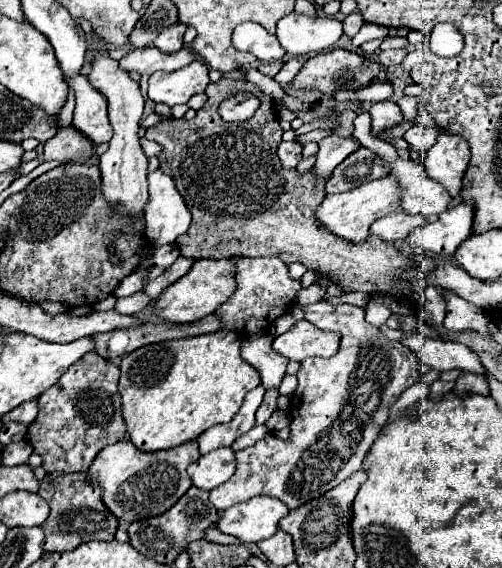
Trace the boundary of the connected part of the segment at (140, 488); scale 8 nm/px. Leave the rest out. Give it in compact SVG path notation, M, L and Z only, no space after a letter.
M129 439L107 445L87 469L87 481L101 487L105 507L117 517L119 525L131 525L133 521L141 521L145 517L157 517L169 511L179 497L191 487L191 479L187 475L187 467L201 457L197 441L189 441L185 445L143 453Z

